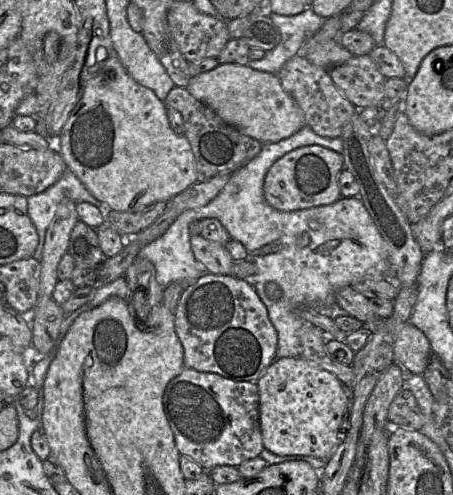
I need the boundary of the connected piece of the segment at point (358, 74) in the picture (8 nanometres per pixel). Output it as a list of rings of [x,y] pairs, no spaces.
[[[370,55],[353,56],[329,69],[329,74],[340,93],[357,109],[382,108],[387,78],[378,71]]]

